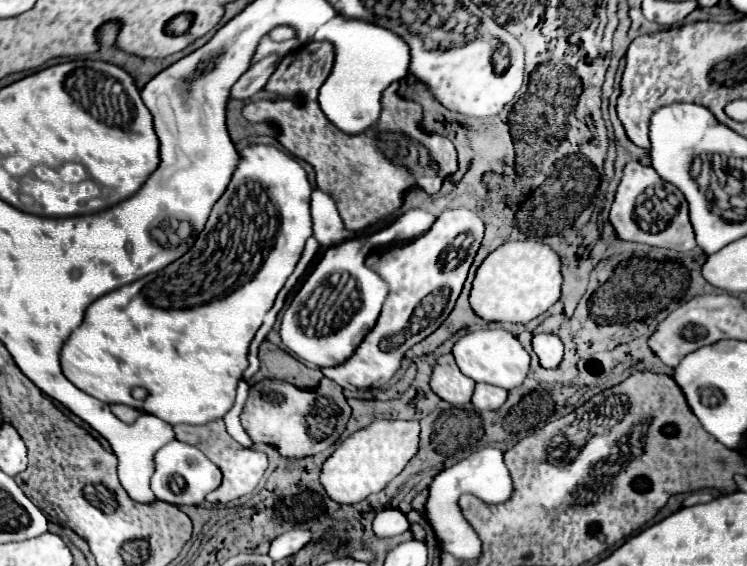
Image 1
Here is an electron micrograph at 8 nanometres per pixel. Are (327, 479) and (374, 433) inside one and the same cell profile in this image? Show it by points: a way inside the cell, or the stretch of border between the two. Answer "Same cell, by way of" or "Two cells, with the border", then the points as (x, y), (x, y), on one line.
Same cell, by way of (362, 468)

